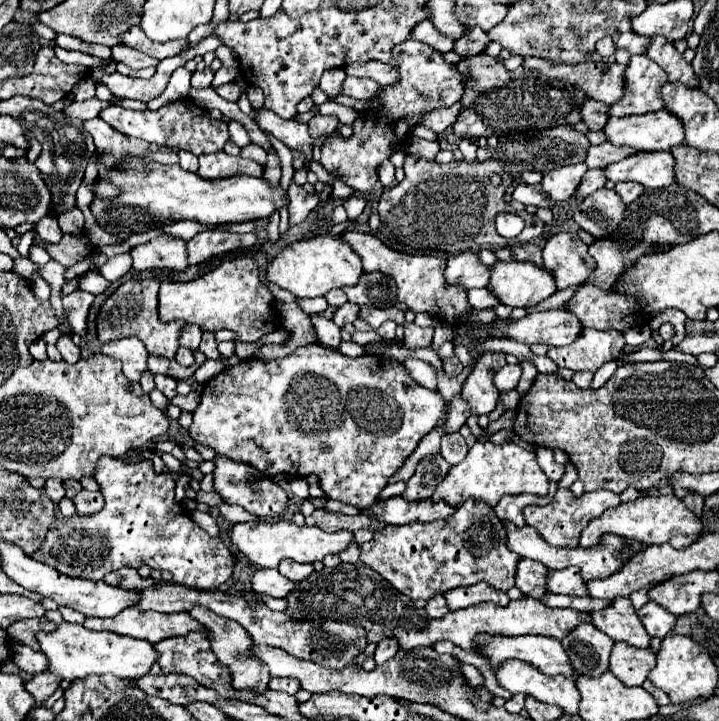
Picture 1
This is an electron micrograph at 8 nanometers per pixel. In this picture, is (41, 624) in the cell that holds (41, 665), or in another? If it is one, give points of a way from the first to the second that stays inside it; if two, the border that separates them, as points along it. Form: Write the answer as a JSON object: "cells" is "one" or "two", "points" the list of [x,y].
{"cells":"two","points":[[11,641],[15,640],[17,643],[22,643],[24,646],[32,647],[35,651],[41,652]]}

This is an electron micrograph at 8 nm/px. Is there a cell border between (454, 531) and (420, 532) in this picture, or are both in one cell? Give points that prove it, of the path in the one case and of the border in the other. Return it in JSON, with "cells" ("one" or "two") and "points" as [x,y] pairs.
{"cells":"one","points":[[437,534]]}

